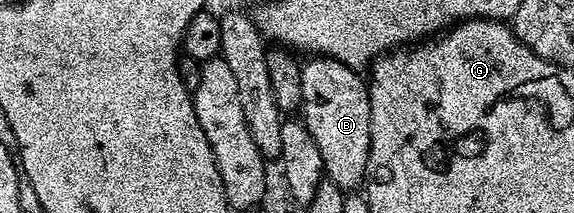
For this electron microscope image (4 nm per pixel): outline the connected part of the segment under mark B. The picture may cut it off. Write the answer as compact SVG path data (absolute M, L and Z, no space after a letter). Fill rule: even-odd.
M313 55L309 62L301 65L301 82L303 83L303 99L300 112L311 139L315 139L315 147L319 147L319 155L323 155L325 176L342 191L357 191L366 184L369 172L369 148L371 147L371 103L369 102L369 85L361 78L362 74L349 65L339 63L334 57Z

